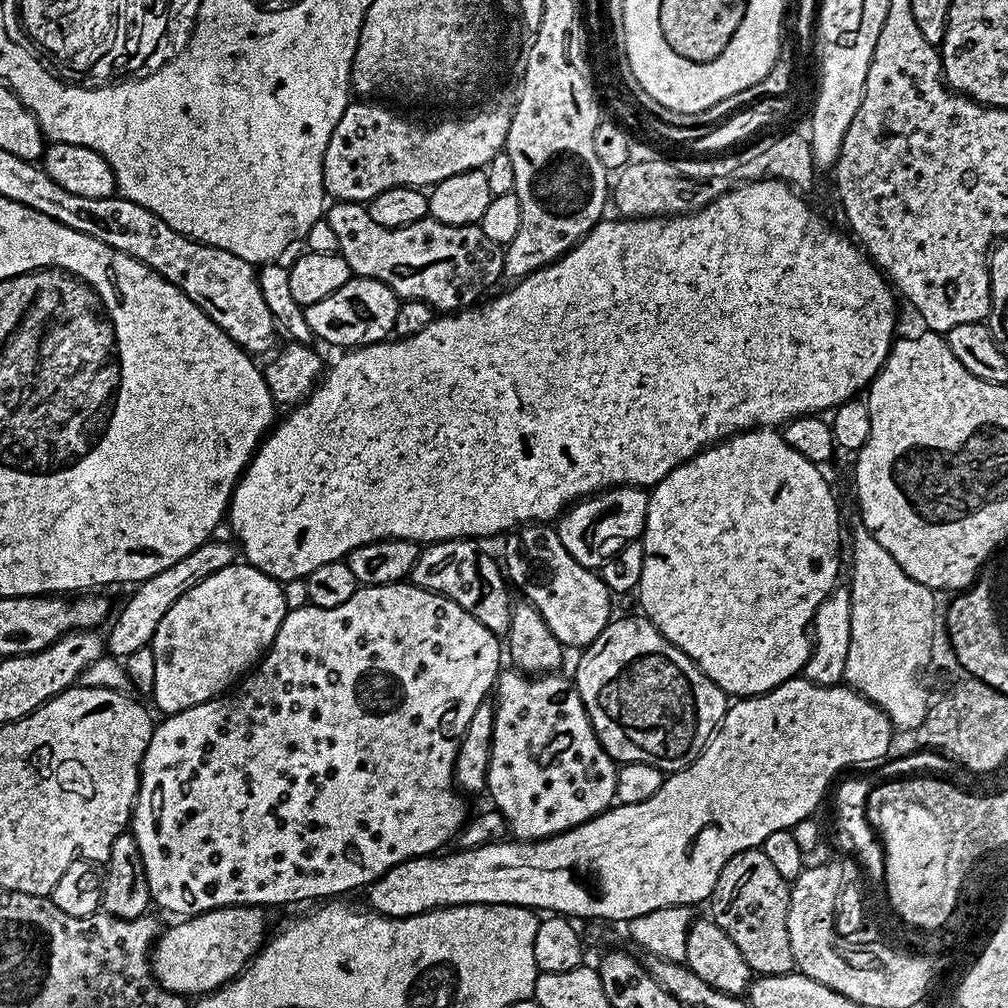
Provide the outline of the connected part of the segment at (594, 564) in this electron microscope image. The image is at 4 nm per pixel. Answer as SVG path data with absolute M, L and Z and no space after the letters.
M617 486L605 488L583 500L576 501L567 510L560 513L554 527L562 546L570 553L570 558L587 568L598 570L622 546L631 540L643 537L646 518L648 517L649 493L642 488Z

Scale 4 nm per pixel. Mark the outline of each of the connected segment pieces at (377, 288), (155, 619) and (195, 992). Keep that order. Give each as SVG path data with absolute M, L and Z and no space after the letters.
M353 275L334 294L326 294L326 298L321 298L313 304L303 305L304 324L320 340L325 340L328 344L337 344L340 350L351 350L360 347L362 344L376 344L380 340L389 339L396 331L396 319L402 301L394 290L386 282L378 282L378 278L366 278L365 276Z
M208 539L205 544L186 554L186 558L178 558L174 566L166 566L166 570L139 581L131 589L132 597L121 606L120 617L111 621L112 629L106 632L107 655L125 658L124 656L138 655L143 648L145 651L158 630L158 622L162 622L162 614L166 614L166 610L170 610L170 606L174 606L174 602L178 602L178 598L186 594L186 590L198 586L198 582L206 582L210 574L218 574L218 570L237 563L237 545L231 539L216 539Z
M260 906L215 908L213 912L201 912L198 916L181 919L173 928L165 927L150 957L156 981L166 990L179 992L185 998L199 998L207 993L215 992L217 988L223 988L224 985L235 980L251 964L257 952L264 947L266 937L269 935L268 920L264 917L264 912L265 909Z

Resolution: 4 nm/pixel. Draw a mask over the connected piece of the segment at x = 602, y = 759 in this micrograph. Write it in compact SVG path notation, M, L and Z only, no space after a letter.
M519 670L501 671L496 677L494 685L494 738L490 750L490 766L488 767L487 795L492 795L495 811L498 811L508 819L509 833L517 840L545 840L548 836L556 836L559 832L570 830L590 818L605 812L613 807L616 799L616 769L617 761L609 756L608 751L602 746L590 718L586 714L586 706L576 689L575 679L564 677L564 674L525 674Z

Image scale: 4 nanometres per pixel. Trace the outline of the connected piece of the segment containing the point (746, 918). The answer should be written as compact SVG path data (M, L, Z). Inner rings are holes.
M748 848L734 854L718 874L718 882L710 897L710 918L738 946L742 958L756 976L777 976L796 968L790 950L788 929L789 881L778 874L760 848Z

